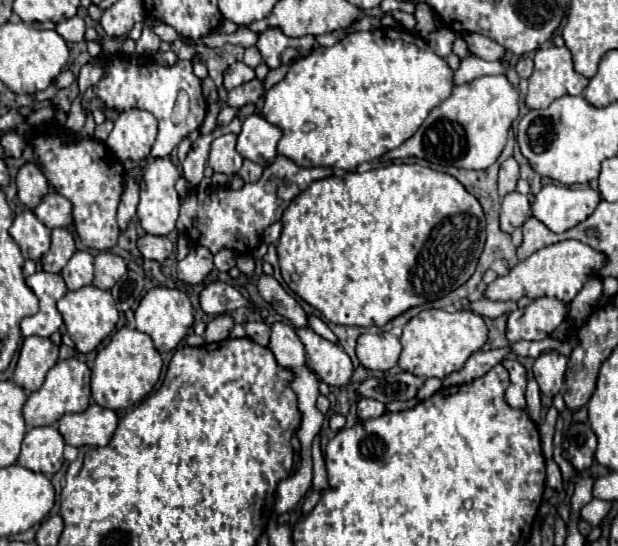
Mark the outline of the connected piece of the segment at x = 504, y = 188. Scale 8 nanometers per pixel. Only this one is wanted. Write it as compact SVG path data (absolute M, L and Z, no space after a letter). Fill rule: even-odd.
M508 158L508 160L500 166L500 174L498 174L498 194L504 198L506 194L514 192L518 178L520 178L518 162L516 162L514 158Z

